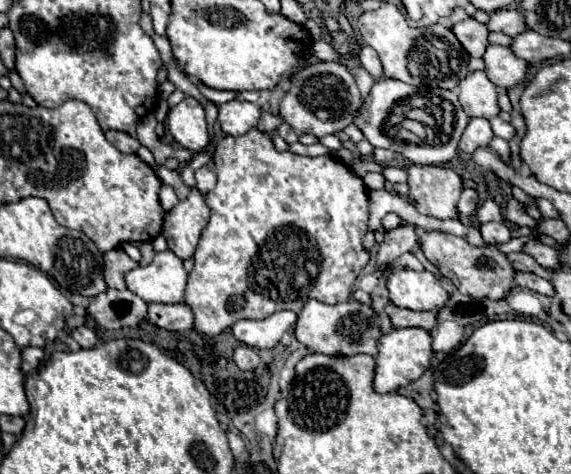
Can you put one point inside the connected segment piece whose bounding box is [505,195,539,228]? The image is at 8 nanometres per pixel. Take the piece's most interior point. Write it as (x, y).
(513, 212)

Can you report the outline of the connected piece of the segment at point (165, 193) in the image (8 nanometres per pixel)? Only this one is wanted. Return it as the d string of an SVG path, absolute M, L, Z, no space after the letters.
M163 186L159 192L159 202L165 210L171 210L179 200L177 200L177 196L175 196L171 186Z

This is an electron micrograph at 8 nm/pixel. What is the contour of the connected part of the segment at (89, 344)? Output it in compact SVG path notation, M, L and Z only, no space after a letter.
M81 326L81 328L73 330L71 336L73 336L73 340L75 340L81 348L93 348L93 346L97 344L97 336L95 336L95 332L89 330L87 326Z

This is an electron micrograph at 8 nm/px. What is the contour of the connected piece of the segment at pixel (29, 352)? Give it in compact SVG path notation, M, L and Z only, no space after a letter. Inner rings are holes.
M33 346L23 348L23 350L21 350L21 360L23 360L23 362L21 362L21 370L23 370L23 372L35 370L35 368L39 366L41 358L43 358L43 350L41 350L41 348L33 348Z

